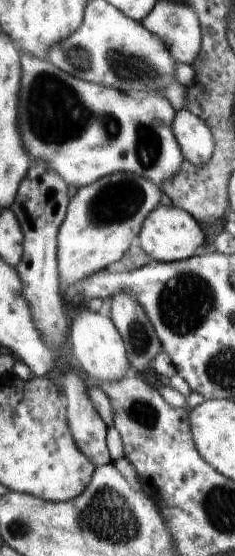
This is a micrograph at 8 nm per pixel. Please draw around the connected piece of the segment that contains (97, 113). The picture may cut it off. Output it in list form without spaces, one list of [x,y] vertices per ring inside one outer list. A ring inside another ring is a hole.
[[[19,46],[18,51],[21,58],[20,130],[29,151],[30,165],[32,162],[46,162],[67,184],[76,185],[78,189],[110,174],[126,172],[142,176],[162,191],[162,184],[174,177],[185,160],[172,129],[175,111],[166,98],[149,89],[124,93],[76,79],[47,59],[21,52]]]

